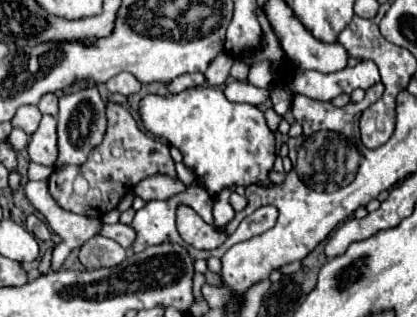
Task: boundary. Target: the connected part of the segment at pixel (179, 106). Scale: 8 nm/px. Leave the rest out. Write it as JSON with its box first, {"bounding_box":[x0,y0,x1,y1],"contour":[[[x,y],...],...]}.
{"bounding_box":[140,87,276,197],"contour":[[[192,87],[178,95],[146,95],[140,101],[140,117],[144,127],[164,139],[168,145],[180,149],[184,157],[184,165],[194,171],[198,185],[204,187],[212,197],[216,197],[222,189],[234,189],[238,185],[274,185],[270,181],[270,171],[274,169],[276,159],[276,137],[274,131],[268,127],[264,113],[246,103],[232,103],[226,99],[224,91],[220,87]]]}

